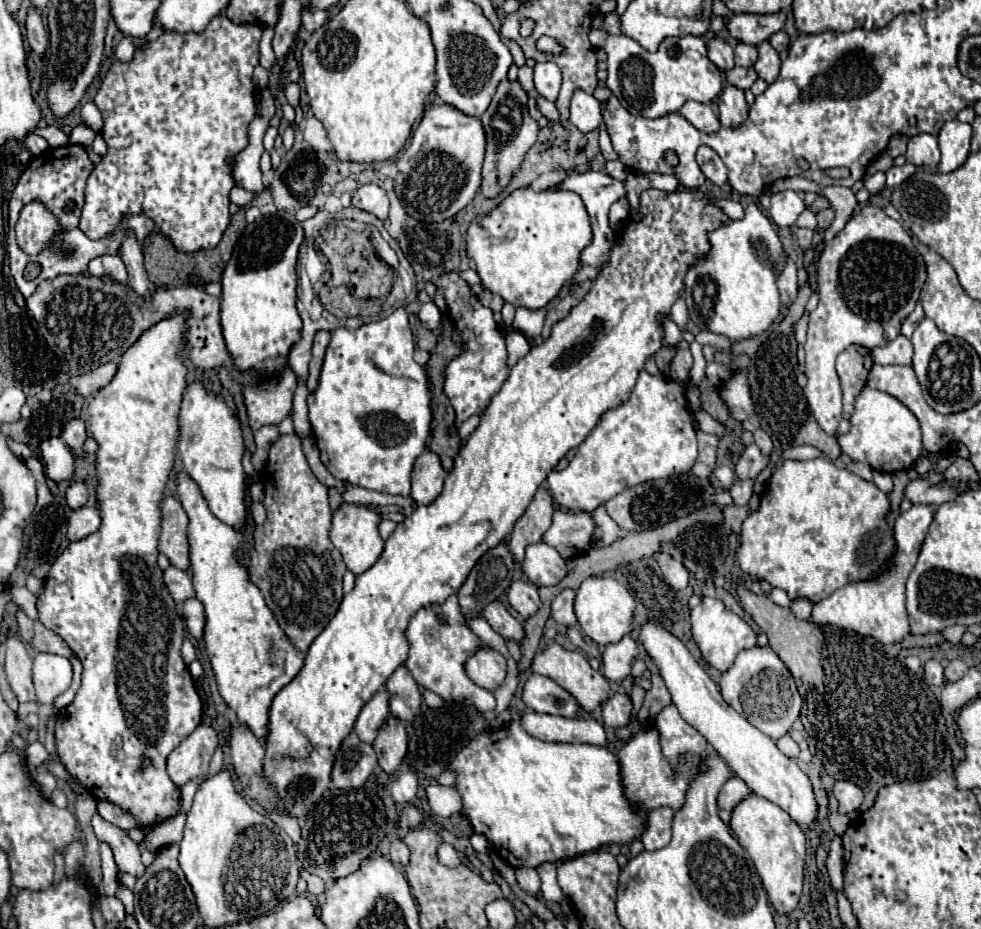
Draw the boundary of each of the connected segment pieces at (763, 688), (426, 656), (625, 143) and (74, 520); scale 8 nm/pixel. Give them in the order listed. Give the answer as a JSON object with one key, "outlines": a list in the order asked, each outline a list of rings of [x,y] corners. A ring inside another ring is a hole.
{"outlines":[[[[753,646],[737,654],[733,666],[723,674],[719,682],[725,702],[737,708],[739,714],[751,716],[751,720],[763,720],[763,732],[779,740],[791,730],[791,724],[799,718],[801,696],[795,688],[795,680],[783,660],[769,646]]],[[[449,596],[447,602],[441,606],[421,608],[411,618],[405,634],[411,646],[405,666],[421,688],[435,692],[445,702],[459,702],[459,704],[474,706],[477,712],[495,710],[493,693],[473,684],[471,678],[465,674],[465,662],[477,650],[485,648],[485,642],[463,624],[463,618],[457,606],[457,596]]],[[[609,98],[607,110],[605,110],[605,124],[607,132],[613,142],[613,150],[619,154],[619,160],[631,168],[631,170],[643,170],[643,172],[663,172],[663,174],[677,174],[679,182],[683,188],[693,188],[693,186],[703,186],[705,176],[697,168],[695,162],[695,152],[699,146],[703,146],[703,132],[699,132],[695,126],[691,126],[681,114],[667,114],[665,118],[637,118],[631,116],[619,102],[617,98]],[[673,150],[679,158],[677,168],[669,166],[661,156],[665,152]]],[[[83,506],[81,510],[75,510],[69,518],[67,536],[71,542],[81,540],[93,532],[97,532],[101,526],[101,512],[97,506]]]]}

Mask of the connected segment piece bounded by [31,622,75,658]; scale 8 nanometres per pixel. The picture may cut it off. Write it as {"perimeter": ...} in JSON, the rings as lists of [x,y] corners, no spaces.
{"perimeter":[[[35,622],[35,636],[31,640],[31,648],[37,652],[51,652],[65,658],[73,658],[73,650],[67,646],[67,642],[57,636],[53,630],[45,628],[41,622]]]}

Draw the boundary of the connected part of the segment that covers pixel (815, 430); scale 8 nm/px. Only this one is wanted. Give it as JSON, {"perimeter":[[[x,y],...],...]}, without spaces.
{"perimeter":[[[805,284],[799,290],[797,302],[793,302],[793,306],[789,306],[787,316],[777,324],[777,328],[773,328],[773,332],[767,336],[767,340],[759,346],[757,354],[751,360],[751,366],[747,368],[747,376],[749,376],[749,384],[751,384],[751,394],[753,394],[755,414],[759,418],[759,426],[771,436],[771,440],[775,444],[775,452],[783,452],[789,446],[809,444],[809,446],[819,448],[829,460],[837,460],[841,456],[841,448],[837,444],[837,438],[825,434],[819,428],[817,420],[813,418],[813,414],[807,406],[803,390],[795,380],[795,364],[797,364],[795,324],[803,316],[809,296],[811,296],[811,290]]]}

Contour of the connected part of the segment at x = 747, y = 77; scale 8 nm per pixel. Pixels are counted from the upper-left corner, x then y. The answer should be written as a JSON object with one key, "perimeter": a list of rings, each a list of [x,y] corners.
{"perimeter":[[[735,66],[733,70],[729,70],[727,80],[729,80],[729,84],[733,84],[733,86],[737,86],[741,90],[749,90],[757,82],[757,72],[753,68]]]}

